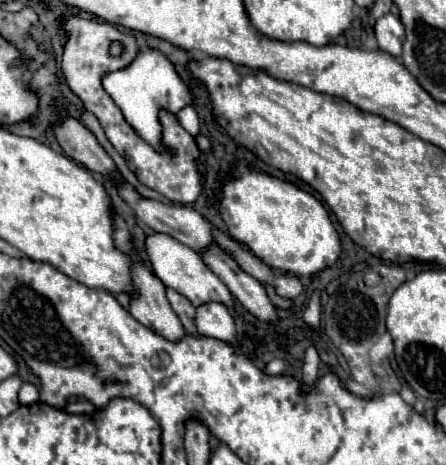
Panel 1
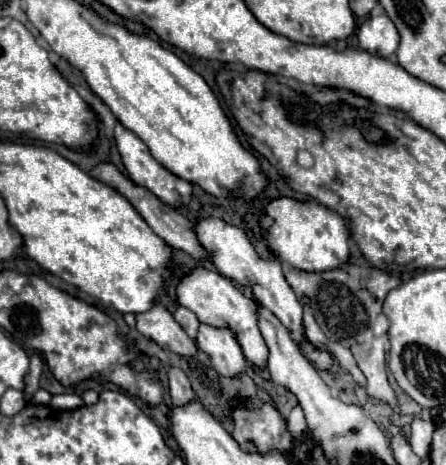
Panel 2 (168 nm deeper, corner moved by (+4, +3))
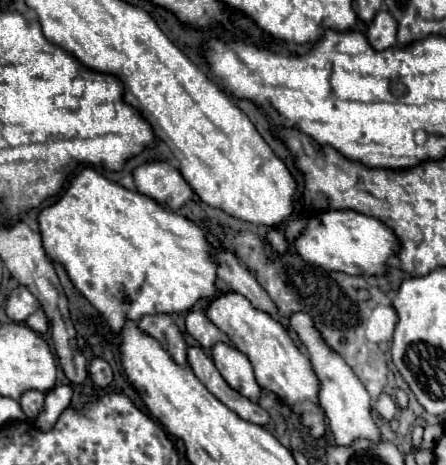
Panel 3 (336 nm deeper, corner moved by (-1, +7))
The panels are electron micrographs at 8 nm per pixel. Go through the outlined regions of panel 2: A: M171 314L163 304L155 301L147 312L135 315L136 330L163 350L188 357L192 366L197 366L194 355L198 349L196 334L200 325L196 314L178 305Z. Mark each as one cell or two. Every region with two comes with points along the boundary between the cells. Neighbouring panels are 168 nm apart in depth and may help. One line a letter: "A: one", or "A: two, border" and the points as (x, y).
A: two, border (173, 314), (172, 316), (182, 329), (195, 341)

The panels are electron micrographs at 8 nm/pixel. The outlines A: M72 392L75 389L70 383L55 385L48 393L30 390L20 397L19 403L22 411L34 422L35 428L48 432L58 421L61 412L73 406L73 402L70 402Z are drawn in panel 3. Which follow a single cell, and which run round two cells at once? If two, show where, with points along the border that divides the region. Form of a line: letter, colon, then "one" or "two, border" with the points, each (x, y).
A: two, border (45, 393), (43, 406), (34, 421)

